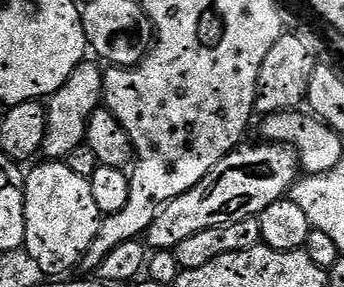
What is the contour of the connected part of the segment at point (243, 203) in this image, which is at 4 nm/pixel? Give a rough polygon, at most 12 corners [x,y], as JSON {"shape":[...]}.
{"shape":[[241,144],[150,223],[149,250],[285,200],[286,145]]}

